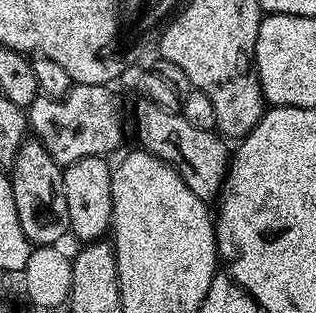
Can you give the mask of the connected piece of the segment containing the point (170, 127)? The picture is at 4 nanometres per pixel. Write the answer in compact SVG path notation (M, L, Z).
M139 100L134 109L134 125L138 128L138 141L143 150L151 153L156 159L168 163L188 183L192 195L207 203L217 198L222 180L226 178L231 150L226 150L227 142L214 129L200 131L200 127L192 127L181 112L159 109L152 101Z

